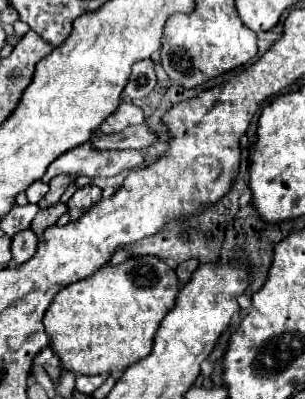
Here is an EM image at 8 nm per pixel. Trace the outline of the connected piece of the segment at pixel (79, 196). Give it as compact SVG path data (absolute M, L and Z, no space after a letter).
M85 186L85 188L79 188L71 200L67 202L67 208L69 208L69 216L71 220L77 220L81 218L93 204L97 204L101 200L101 188L99 186Z

